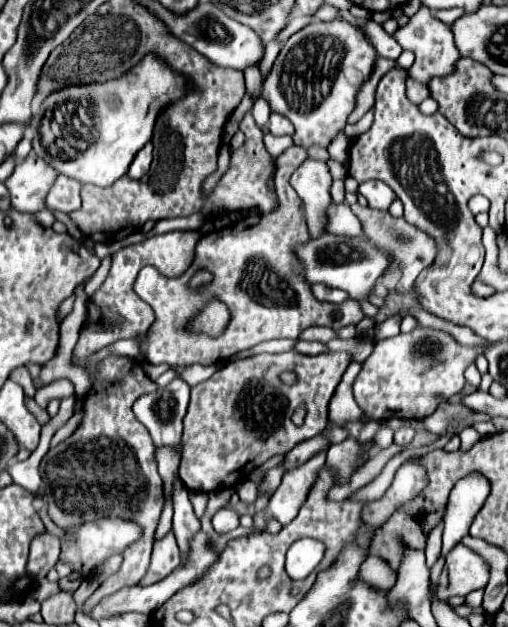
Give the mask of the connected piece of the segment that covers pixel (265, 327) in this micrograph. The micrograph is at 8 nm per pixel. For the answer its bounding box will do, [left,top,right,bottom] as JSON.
[135,145,365,365]

